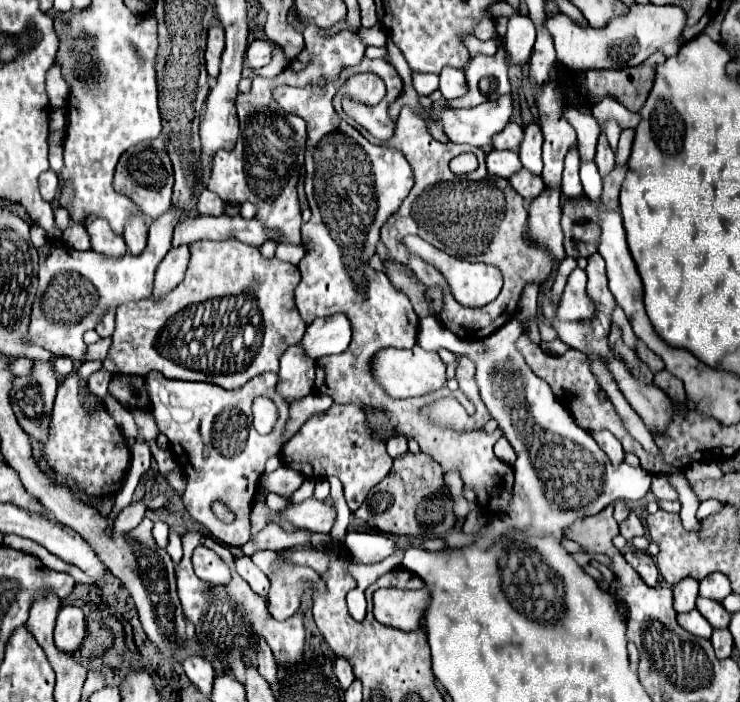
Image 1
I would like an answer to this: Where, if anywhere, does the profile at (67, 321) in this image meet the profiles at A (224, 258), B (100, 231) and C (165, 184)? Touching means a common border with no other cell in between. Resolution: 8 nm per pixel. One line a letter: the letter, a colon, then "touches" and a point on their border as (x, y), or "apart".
A: touches (134, 300)
B: touches (106, 255)
C: touches (162, 213)

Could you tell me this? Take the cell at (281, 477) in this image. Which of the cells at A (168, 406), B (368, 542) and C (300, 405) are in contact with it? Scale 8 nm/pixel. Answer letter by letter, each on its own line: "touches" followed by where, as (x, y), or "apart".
A: touches (260, 480)
B: apart
C: apart

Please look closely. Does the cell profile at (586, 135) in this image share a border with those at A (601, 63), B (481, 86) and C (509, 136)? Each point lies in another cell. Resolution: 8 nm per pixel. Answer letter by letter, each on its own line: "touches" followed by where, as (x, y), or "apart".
A: apart
B: apart
C: apart

